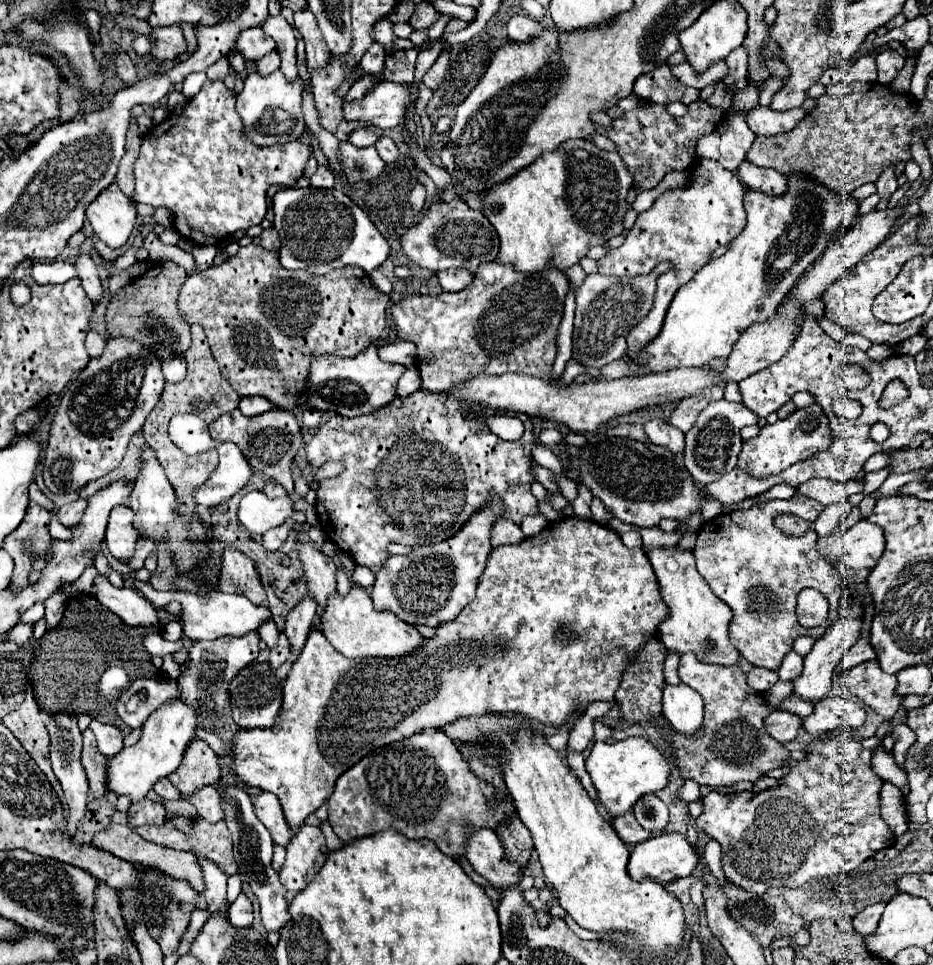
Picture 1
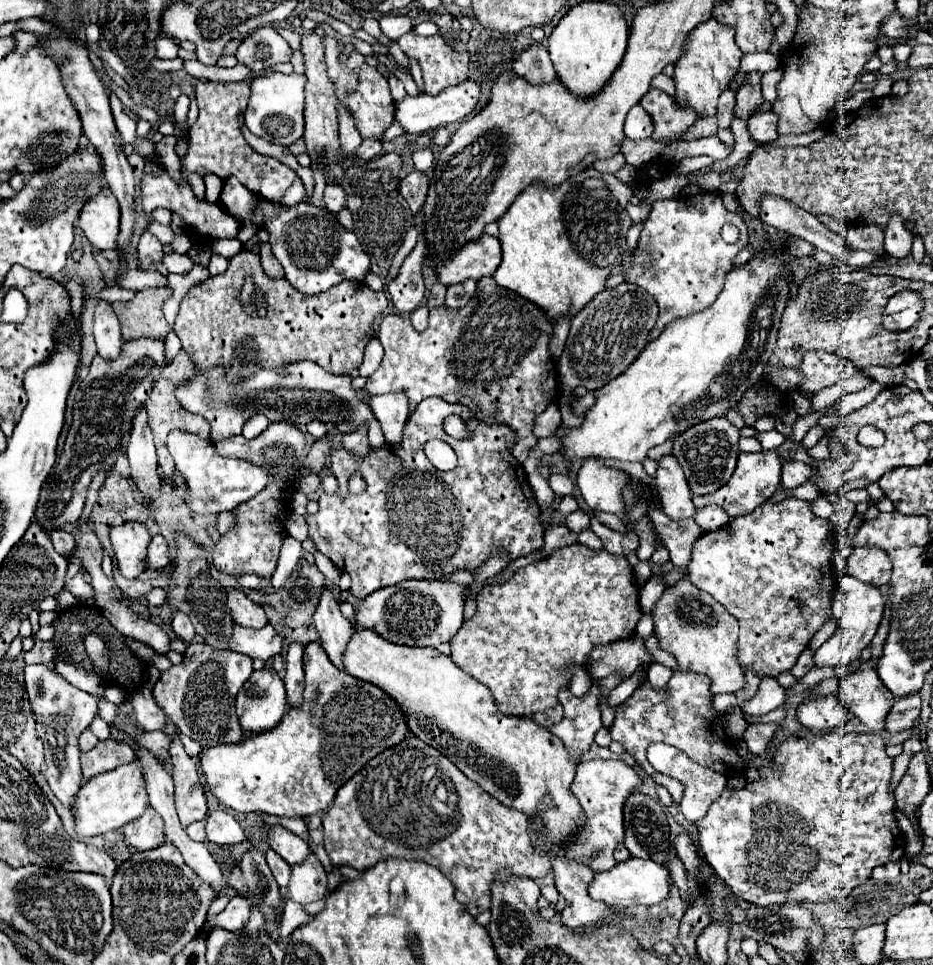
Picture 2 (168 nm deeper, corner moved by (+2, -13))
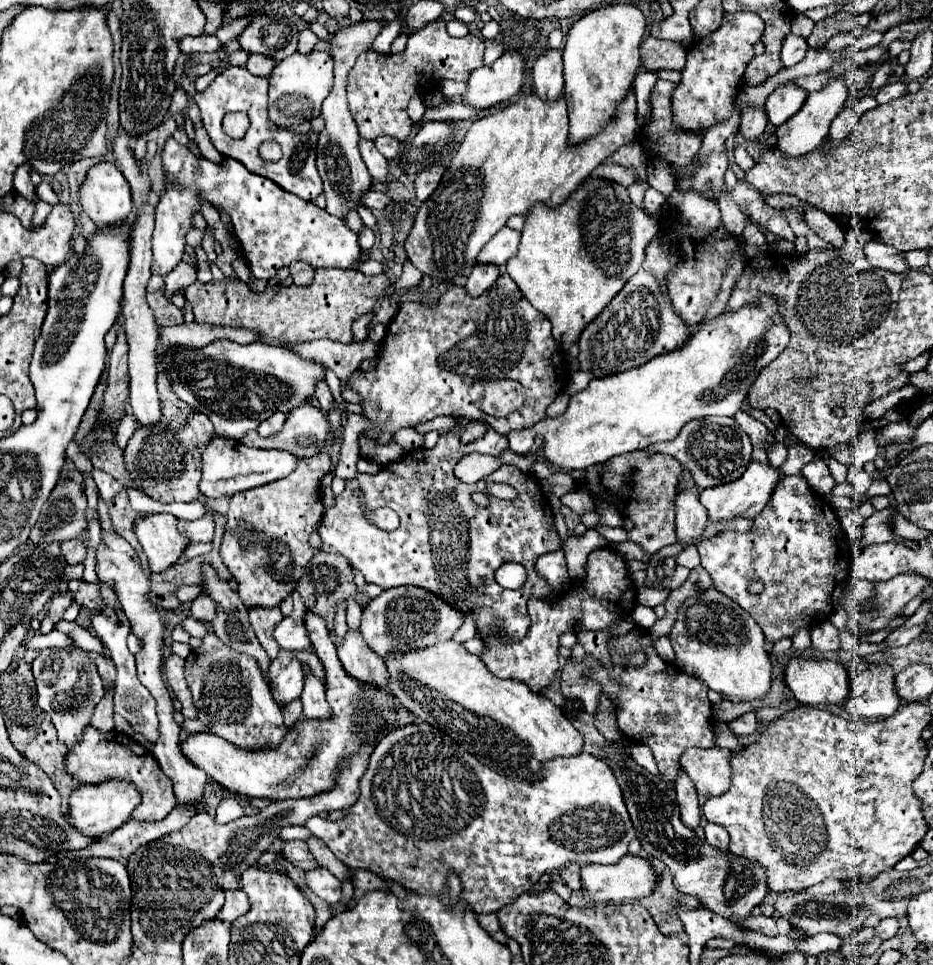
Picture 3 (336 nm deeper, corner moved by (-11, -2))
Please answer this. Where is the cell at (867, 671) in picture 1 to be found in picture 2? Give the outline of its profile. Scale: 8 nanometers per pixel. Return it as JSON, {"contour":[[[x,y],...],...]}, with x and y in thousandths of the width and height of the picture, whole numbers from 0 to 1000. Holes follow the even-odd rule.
{"contour":[[[922,691],[910,702],[904,703],[899,709],[898,724],[908,737],[921,743],[923,749],[938,760],[949,755],[949,741],[955,735],[953,731],[959,726],[957,718],[944,710],[939,693],[935,691],[925,694]]]}

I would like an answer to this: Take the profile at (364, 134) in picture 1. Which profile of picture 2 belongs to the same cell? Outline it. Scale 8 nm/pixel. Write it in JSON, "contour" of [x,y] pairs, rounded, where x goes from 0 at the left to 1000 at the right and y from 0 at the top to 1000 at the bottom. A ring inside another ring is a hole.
{"contour":[[[391,144],[380,159],[383,165],[391,165],[391,167],[400,165],[404,161],[408,161],[408,146],[406,144]]]}

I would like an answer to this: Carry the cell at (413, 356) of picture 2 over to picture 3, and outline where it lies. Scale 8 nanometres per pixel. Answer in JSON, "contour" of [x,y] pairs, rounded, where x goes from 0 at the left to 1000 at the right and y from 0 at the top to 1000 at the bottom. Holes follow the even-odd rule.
{"contour":[[[538,284],[534,294],[529,294],[521,305],[502,311],[502,305],[495,296],[487,296],[476,303],[469,311],[467,319],[450,313],[433,313],[429,315],[427,325],[416,336],[416,344],[412,354],[405,363],[405,377],[399,385],[382,383],[373,398],[377,404],[384,406],[388,415],[388,431],[399,437],[399,444],[390,446],[388,450],[403,460],[418,460],[427,444],[444,444],[446,439],[459,437],[467,431],[495,431],[502,435],[517,435],[527,441],[534,450],[544,450],[547,446],[570,444],[574,437],[585,433],[585,423],[594,417],[594,412],[605,404],[609,396],[609,383],[605,379],[605,369],[596,363],[596,354],[592,350],[592,336],[579,323],[574,323],[568,315],[564,315],[559,303],[553,294],[544,294],[549,288]],[[521,392],[547,392],[559,398],[564,415],[557,427],[549,427],[547,431],[534,433],[523,431],[517,425],[508,425],[504,417],[502,402],[510,394]]]}

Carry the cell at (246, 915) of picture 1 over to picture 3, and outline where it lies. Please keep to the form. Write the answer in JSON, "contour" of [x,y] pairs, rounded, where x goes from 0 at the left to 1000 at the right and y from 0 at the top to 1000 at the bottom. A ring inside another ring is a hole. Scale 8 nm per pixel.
{"contour":[[[247,922],[242,926],[242,935],[240,935],[240,939],[232,951],[238,955],[251,955],[255,949],[264,947],[264,943],[268,943],[264,926],[259,926],[257,922]]]}

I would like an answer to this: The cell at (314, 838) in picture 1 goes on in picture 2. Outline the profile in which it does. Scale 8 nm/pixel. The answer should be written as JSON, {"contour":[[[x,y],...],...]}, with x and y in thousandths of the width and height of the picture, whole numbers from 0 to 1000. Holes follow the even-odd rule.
{"contour":[[[338,884],[312,898],[312,913],[305,921],[305,932],[316,936],[333,936],[350,927],[350,903]]]}

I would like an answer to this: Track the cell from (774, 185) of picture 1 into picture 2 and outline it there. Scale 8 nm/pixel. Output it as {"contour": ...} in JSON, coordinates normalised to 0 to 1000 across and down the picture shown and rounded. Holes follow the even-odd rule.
{"contour":[[[820,202],[814,208],[814,225],[818,231],[846,241],[854,244],[880,260],[886,260],[899,268],[901,275],[908,275],[912,258],[904,244],[889,239],[874,223],[854,215],[848,208],[841,208],[833,202]]]}

